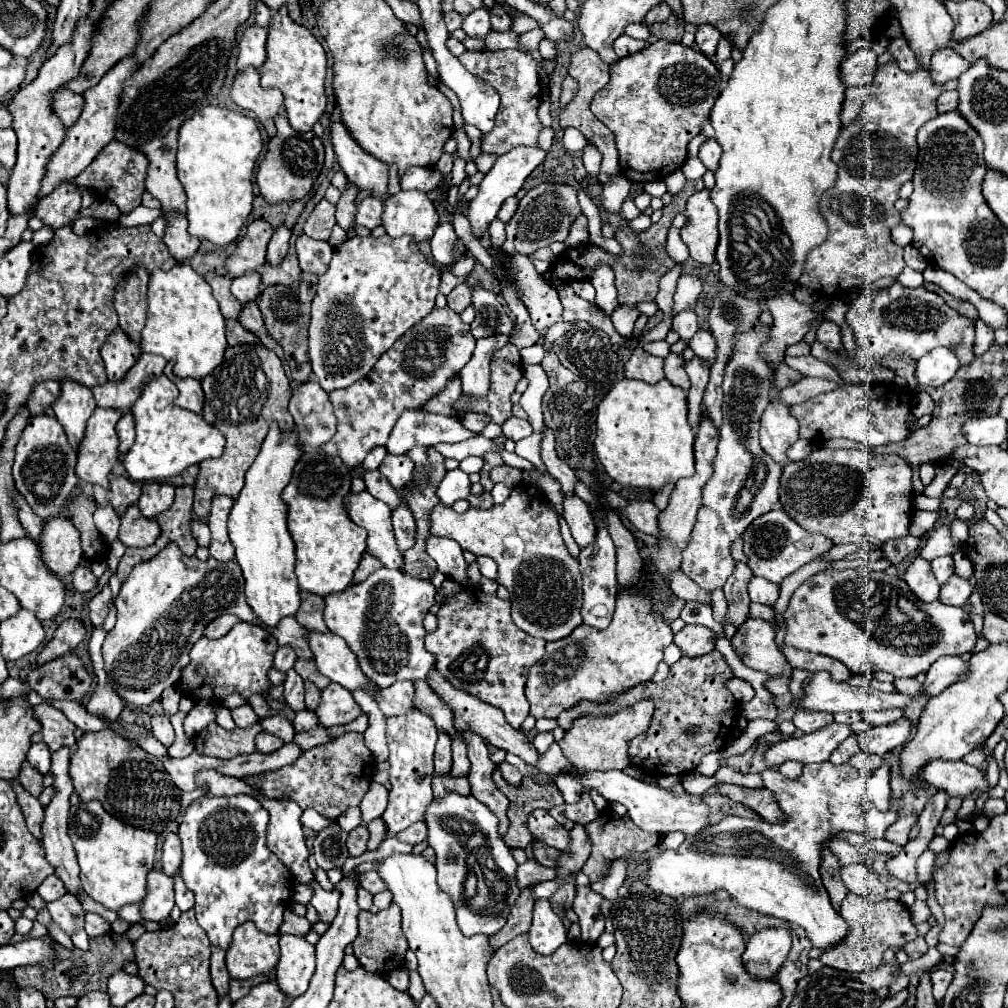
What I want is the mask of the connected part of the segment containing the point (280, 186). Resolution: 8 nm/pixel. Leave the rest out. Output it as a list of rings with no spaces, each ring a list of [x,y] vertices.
[[[283,115],[275,117],[275,125],[277,125],[277,135],[269,139],[265,157],[259,161],[255,181],[259,185],[261,195],[269,203],[297,201],[297,199],[303,199],[311,191],[311,187],[323,167],[323,157],[325,157],[323,143],[313,131],[309,131],[309,133],[295,131],[289,125],[287,117],[283,117]]]

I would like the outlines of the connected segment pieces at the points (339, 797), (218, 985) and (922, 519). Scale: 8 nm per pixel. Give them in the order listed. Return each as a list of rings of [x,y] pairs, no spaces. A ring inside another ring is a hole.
[[[343,733],[325,745],[305,751],[293,765],[267,771],[255,779],[257,787],[273,799],[297,801],[301,809],[315,809],[327,819],[337,819],[347,807],[359,805],[373,775],[373,755],[361,733]]]
[[[211,945],[211,965],[209,965],[209,971],[211,971],[211,981],[213,981],[213,987],[217,989],[219,995],[227,995],[229,993],[229,973],[227,973],[227,967],[225,967],[225,951],[217,949],[215,945]]]
[[[915,511],[911,525],[909,525],[909,535],[913,537],[923,537],[927,531],[935,527],[935,521],[939,517],[939,511]]]

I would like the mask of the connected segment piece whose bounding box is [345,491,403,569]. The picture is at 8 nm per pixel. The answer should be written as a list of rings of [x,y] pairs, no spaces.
[[[367,491],[349,493],[345,497],[345,509],[349,519],[367,531],[367,551],[383,561],[385,567],[401,569],[403,557],[395,545],[391,509]]]

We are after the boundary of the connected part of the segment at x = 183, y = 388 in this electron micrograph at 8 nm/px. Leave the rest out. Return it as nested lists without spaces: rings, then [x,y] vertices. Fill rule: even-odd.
[[[169,361],[163,369],[163,373],[177,385],[179,389],[179,397],[177,397],[177,405],[187,409],[187,411],[193,411],[193,413],[201,413],[201,407],[203,407],[203,389],[201,389],[201,383],[197,379],[181,379],[173,373],[173,361]]]

